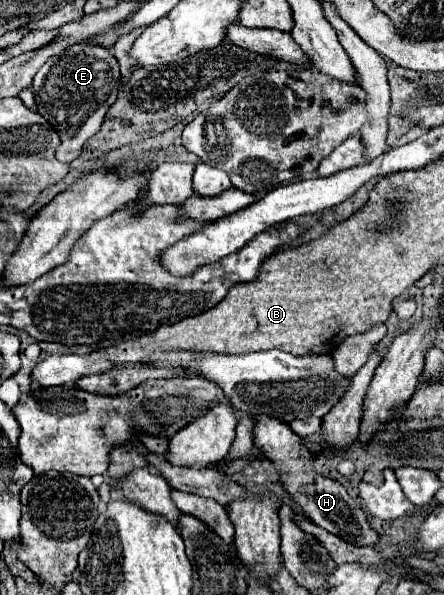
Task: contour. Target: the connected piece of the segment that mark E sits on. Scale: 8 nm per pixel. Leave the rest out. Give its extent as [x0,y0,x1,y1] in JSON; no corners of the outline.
[33,45,121,163]

